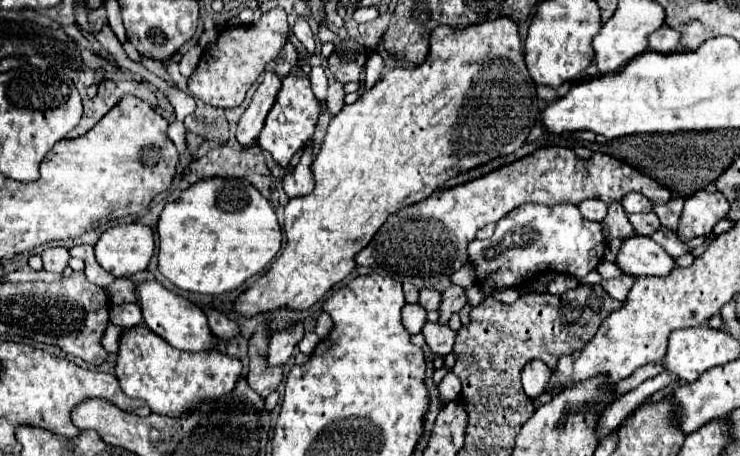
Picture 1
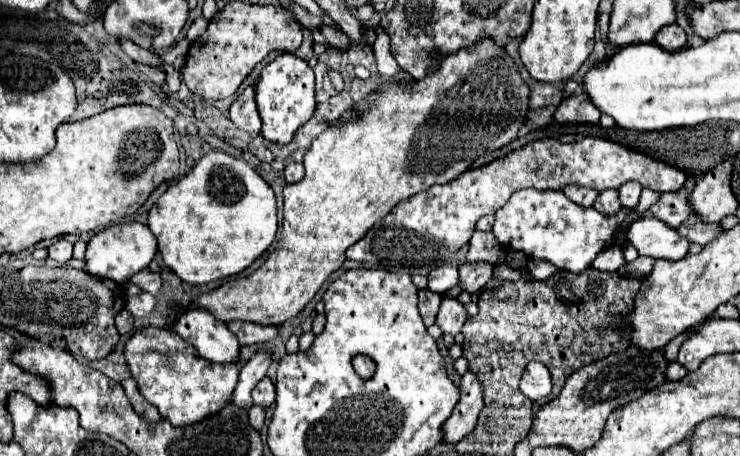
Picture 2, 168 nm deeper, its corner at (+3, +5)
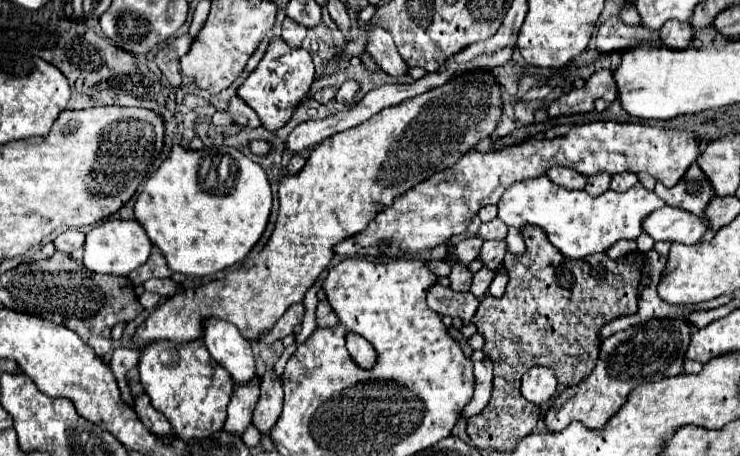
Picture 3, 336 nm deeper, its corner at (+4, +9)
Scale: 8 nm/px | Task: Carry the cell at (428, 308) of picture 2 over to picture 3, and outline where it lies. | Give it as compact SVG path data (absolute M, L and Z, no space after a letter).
M435 283L427 293L427 305L431 311L439 313L441 317L459 317L463 323L469 323L473 313L479 307L479 301L467 293L453 293L451 289Z

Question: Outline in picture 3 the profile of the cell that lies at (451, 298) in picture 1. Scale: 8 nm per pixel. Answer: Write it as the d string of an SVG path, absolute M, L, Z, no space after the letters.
M485 241L477 259L483 263L483 267L487 267L487 269L493 271L503 261L505 249L507 249L505 241Z

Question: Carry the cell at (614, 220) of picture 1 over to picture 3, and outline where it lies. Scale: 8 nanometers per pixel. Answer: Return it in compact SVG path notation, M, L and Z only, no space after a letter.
M597 173L597 175L593 175L593 177L587 177L587 187L585 187L585 191L587 191L589 195L593 195L593 197L599 197L599 195L603 195L603 193L609 191L609 185L611 185L611 175L607 175L607 173Z

